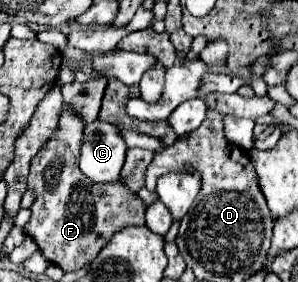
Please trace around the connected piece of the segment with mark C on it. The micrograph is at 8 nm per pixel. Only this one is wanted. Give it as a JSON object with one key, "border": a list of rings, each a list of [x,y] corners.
{"border":[[[96,119],[86,125],[82,139],[80,171],[98,183],[120,181],[126,153],[126,141],[120,129],[108,121]]]}

